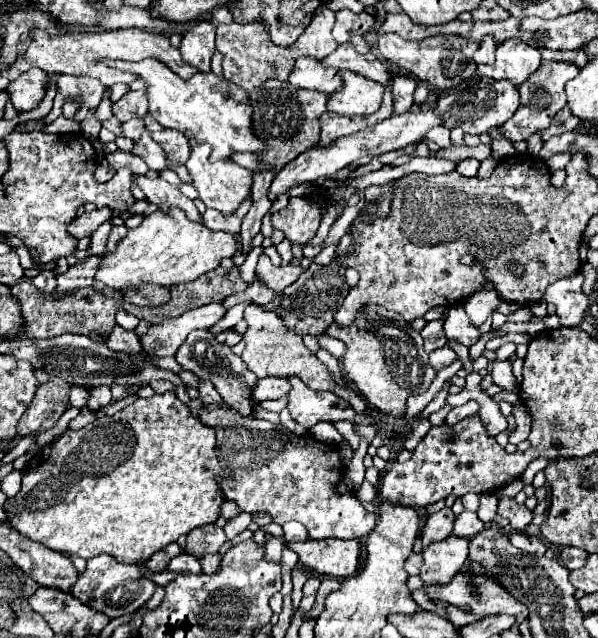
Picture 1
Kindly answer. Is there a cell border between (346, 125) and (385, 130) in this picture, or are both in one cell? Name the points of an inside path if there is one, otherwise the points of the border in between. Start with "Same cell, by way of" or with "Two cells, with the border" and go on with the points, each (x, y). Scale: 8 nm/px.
Two cells, with the border (328, 146), (340, 137), (353, 135), (358, 131), (364, 130), (366, 127), (375, 127), (381, 120), (384, 121), (384, 119), (390, 118), (393, 114)

